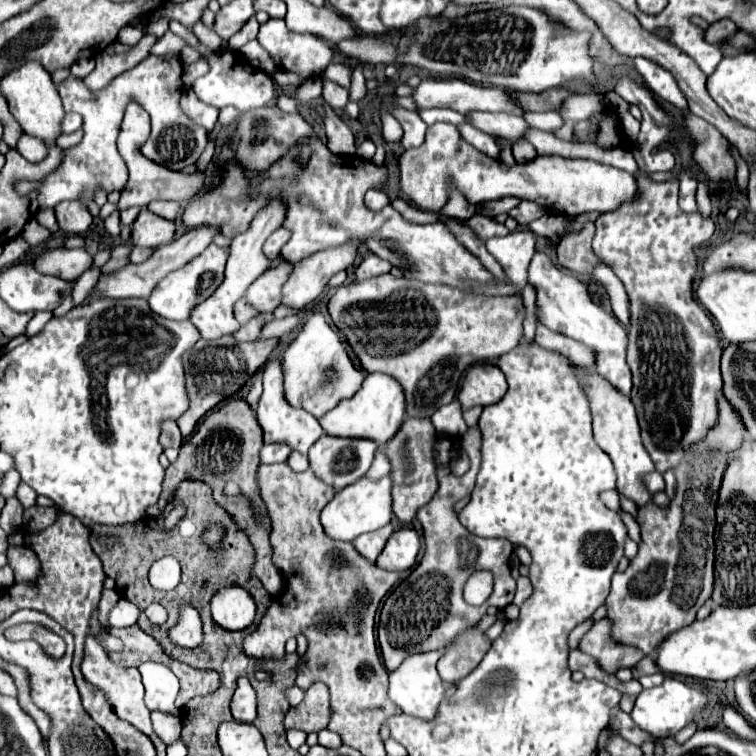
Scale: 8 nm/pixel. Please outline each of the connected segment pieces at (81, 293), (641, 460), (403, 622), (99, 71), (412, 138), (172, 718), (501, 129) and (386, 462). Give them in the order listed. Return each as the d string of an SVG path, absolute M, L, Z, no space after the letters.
M91 267L85 271L75 282L72 292L73 306L81 305L87 298L89 292L97 283L100 275L99 267Z
M586 371L586 381L588 381L588 399L590 399L590 407L594 415L594 439L614 463L614 469L618 475L616 489L620 495L634 501L638 507L644 507L652 503L654 495L646 489L642 477L654 471L654 463L642 445L636 409L630 397L620 395L620 391L616 391L606 379L600 379L600 375L596 375L594 371Z
M468 455L470 469L466 475L456 477L448 467L440 467L440 491L432 501L420 509L420 523L424 527L424 557L420 565L388 595L380 613L378 641L388 671L394 671L406 657L414 653L426 653L434 649L444 649L444 643L452 645L454 639L464 631L464 627L476 625L478 611L468 611L468 603L462 599L462 587L474 571L490 571L494 575L494 591L484 607L492 605L504 609L512 603L516 581L510 575L508 557L512 553L512 543L506 539L482 539L472 535L452 511L454 503L468 497L476 483L476 467L480 467L482 455Z
M144 35L138 45L134 45L132 49L124 51L124 53L98 53L96 57L96 69L84 79L84 83L90 87L90 89L102 89L106 87L116 75L132 69L134 65L138 65L140 61L144 61L150 51L152 51L152 45L158 41L156 35Z
M390 109L390 113L398 121L402 121L402 127L404 127L402 147L404 149L420 147L420 143L424 143L424 135L426 135L426 123L420 119L420 115L416 111L408 111L408 109Z
M152 711L152 725L156 735L164 741L164 743L172 743L180 737L182 731L182 723L176 715L172 713L162 713L162 711Z
M468 113L472 117L472 125L478 127L480 131L488 133L488 135L500 135L506 139L516 139L520 137L528 125L524 123L522 117L518 115L510 115L510 113Z
M382 443L382 445L378 445L376 459L374 459L374 463L372 463L372 467L370 467L370 471L368 471L366 477L370 477L370 479L380 479L380 477L384 477L388 471L390 471L390 459L388 459L388 455L386 455L386 443Z

